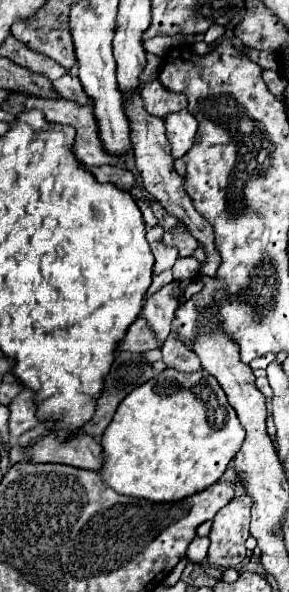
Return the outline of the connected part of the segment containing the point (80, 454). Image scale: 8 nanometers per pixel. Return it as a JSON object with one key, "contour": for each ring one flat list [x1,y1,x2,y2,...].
{"contour":[[77,433,65,443,47,435,33,447,27,447,25,453,31,453,33,463,63,463,89,471,101,471,103,465,101,443,87,433]]}

